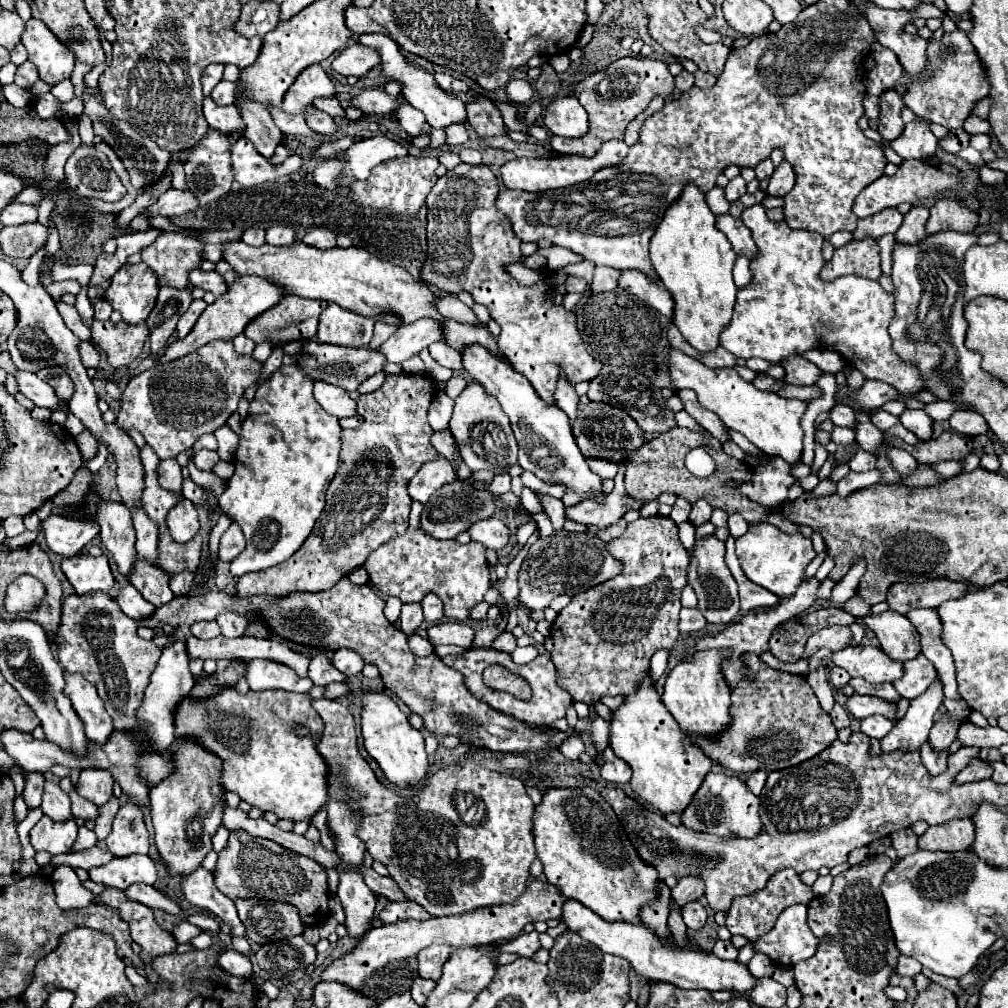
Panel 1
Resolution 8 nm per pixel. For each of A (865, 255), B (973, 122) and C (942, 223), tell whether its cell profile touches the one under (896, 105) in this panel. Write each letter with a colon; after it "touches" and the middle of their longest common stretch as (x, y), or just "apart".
A: apart
B: apart
C: apart

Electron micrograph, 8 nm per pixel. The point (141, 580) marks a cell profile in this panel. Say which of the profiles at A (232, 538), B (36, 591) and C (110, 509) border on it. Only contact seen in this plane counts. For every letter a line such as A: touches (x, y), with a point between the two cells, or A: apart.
A: apart
B: apart
C: touches (132, 565)

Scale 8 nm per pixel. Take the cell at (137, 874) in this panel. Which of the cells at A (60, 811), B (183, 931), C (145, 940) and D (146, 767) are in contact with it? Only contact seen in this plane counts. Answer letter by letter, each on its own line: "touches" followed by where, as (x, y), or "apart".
A: apart
B: apart
C: touches (116, 888)
D: apart

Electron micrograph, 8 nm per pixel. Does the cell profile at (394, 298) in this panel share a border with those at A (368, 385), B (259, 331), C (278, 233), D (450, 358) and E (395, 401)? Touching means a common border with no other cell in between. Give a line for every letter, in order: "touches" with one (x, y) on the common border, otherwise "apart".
A: apart
B: touches (307, 298)
C: touches (279, 245)
D: touches (451, 347)
E: apart

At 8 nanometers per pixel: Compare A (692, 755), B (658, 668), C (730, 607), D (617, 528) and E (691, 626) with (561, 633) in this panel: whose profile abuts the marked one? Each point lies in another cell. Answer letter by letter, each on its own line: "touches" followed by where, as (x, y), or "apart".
A: touches (638, 687)
B: touches (652, 655)
C: touches (687, 570)
D: touches (618, 536)
E: touches (678, 621)

